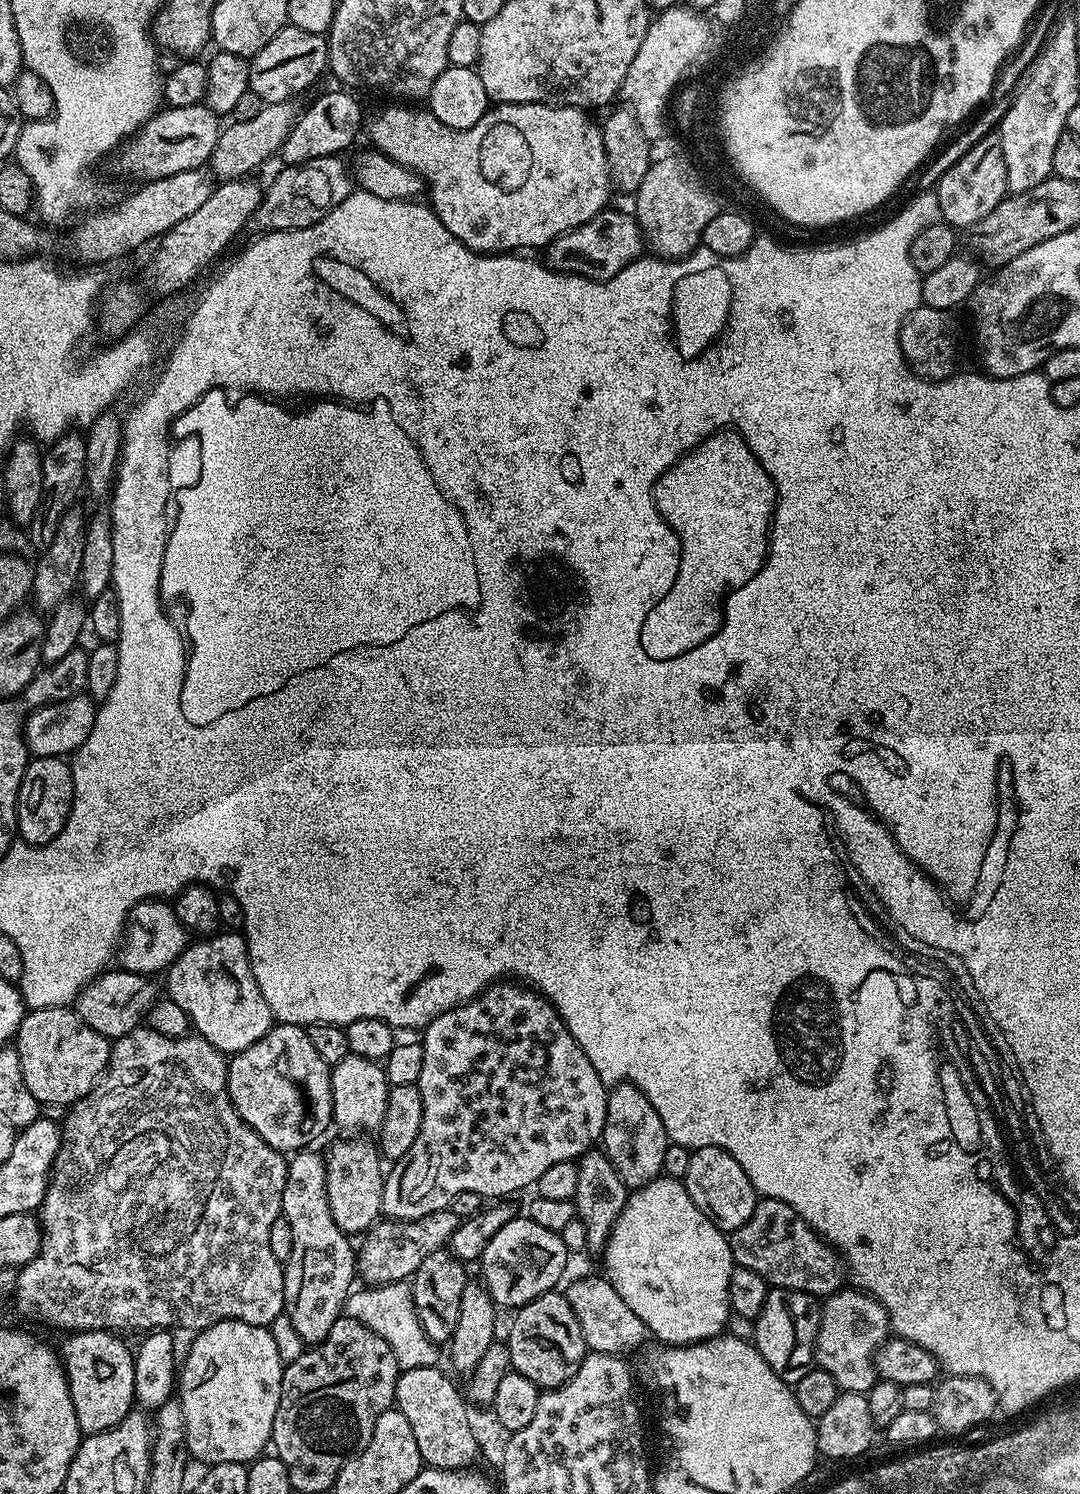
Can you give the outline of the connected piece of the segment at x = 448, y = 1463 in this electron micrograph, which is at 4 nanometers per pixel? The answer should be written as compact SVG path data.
M430 1368L403 1369L396 1383L395 1407L406 1414L406 1422L414 1429L414 1439L418 1442L420 1459L430 1468L468 1468L480 1452L472 1420L468 1417L469 1401L465 1393L456 1389L453 1377L440 1369Z

